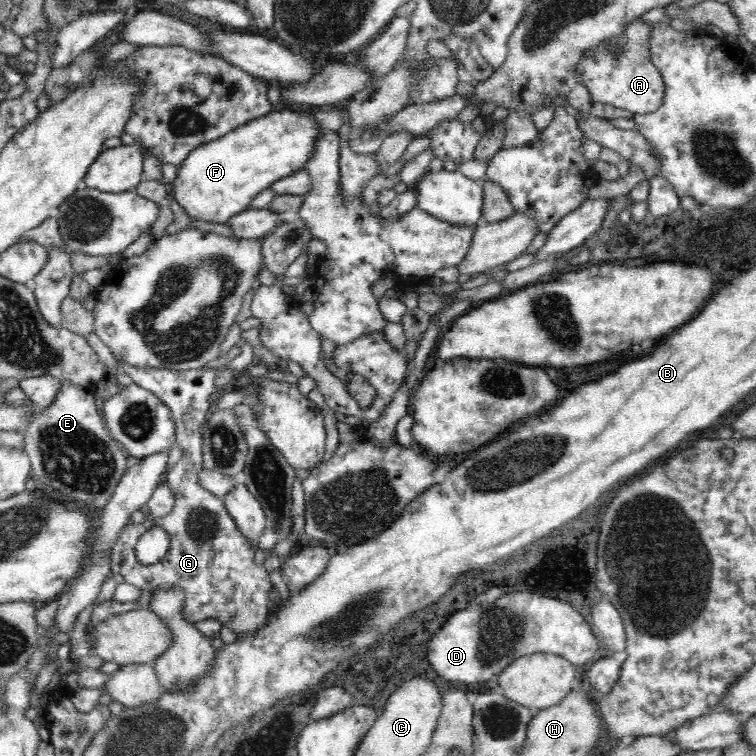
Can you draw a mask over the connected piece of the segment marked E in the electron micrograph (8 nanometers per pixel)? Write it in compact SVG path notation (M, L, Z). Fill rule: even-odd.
M62 381L54 404L24 429L24 449L31 462L30 476L42 489L52 487L82 506L103 510L128 466L124 448L111 438L94 400L91 390Z

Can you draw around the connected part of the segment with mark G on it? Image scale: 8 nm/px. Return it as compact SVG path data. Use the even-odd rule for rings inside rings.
M118 362L118 370L130 375L137 386L156 393L170 408L175 423L175 442L182 448L183 454L164 474L164 482L174 493L173 509L164 518L145 519L138 524L128 522L111 550L112 572L121 574L126 583L140 587L142 598L126 603L109 599L96 605L85 632L87 643L90 647L95 644L92 634L96 634L96 626L108 616L150 609L152 592L161 585L179 586L184 591L183 615L187 622L195 625L206 618L215 618L235 632L237 637L254 634L266 624L269 592L273 584L264 565L254 561L258 550L254 549L248 537L242 535L223 499L202 489L198 478L198 473L204 469L201 428L209 418L208 412L216 395L214 382L221 370L203 367L199 370L170 371L166 368L137 368L122 362ZM154 526L160 526L168 533L170 548L160 562L144 566L138 562L136 543L144 532Z

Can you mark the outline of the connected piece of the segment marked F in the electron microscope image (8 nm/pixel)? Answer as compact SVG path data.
M303 107L299 112L289 108L274 110L267 115L244 123L232 132L217 140L208 142L192 150L178 167L175 180L169 186L170 195L174 195L178 204L190 217L204 222L227 223L233 216L244 212L262 190L269 188L277 180L304 169L316 149L320 139L320 124L308 115L311 108Z

